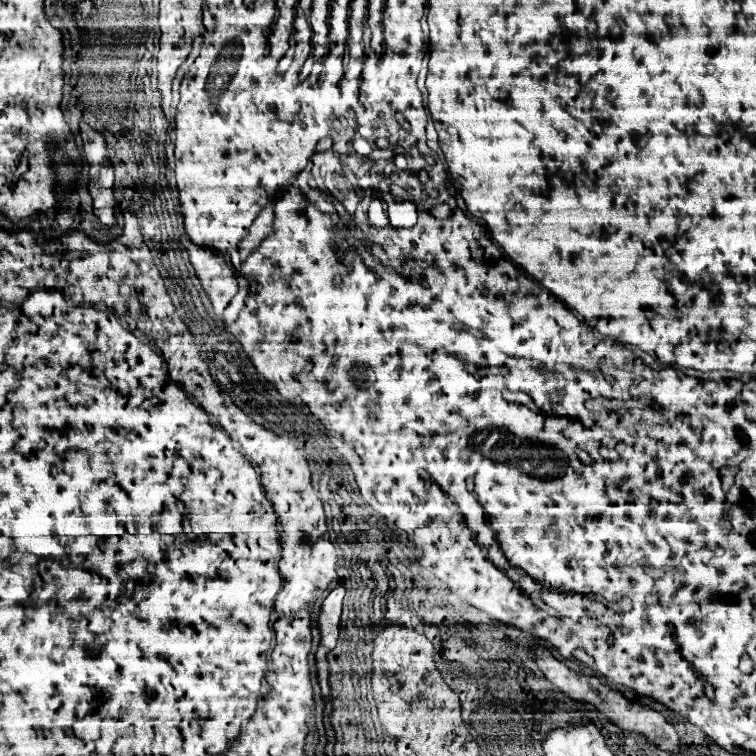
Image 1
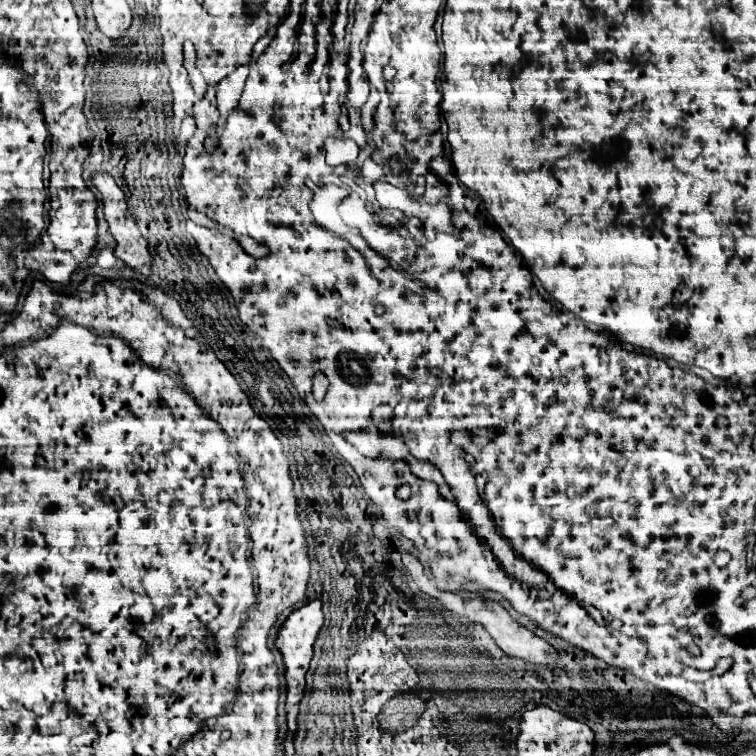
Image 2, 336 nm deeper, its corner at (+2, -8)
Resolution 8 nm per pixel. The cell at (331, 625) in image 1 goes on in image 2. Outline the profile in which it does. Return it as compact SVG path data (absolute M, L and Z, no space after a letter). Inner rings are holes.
M313 600L307 602L305 606L301 606L299 610L295 610L283 624L279 636L277 636L277 648L283 654L283 662L287 666L287 724L289 724L289 736L287 736L287 744L293 740L295 732L297 732L297 718L299 718L299 702L305 694L305 674L309 670L309 662L313 658L313 644L319 636L319 630L323 626L323 602L321 600Z

